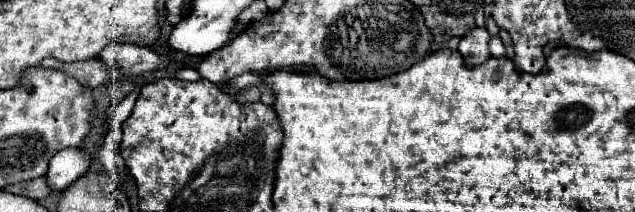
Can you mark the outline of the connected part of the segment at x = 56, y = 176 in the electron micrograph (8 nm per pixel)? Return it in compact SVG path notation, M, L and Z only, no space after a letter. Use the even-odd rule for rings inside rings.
M64 148L52 160L48 168L48 184L52 190L60 192L68 188L76 178L80 178L92 162L92 156L82 148Z

